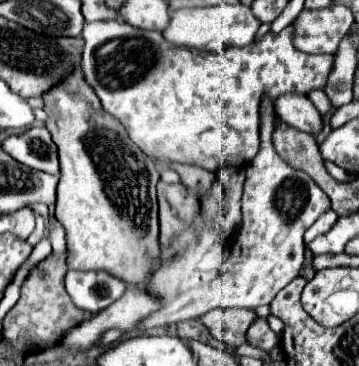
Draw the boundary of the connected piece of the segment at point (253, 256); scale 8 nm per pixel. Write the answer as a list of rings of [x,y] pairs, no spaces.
[[[263,95],[261,103],[261,149],[259,155],[247,167],[245,191],[243,191],[243,223],[231,255],[227,259],[227,267],[221,269],[219,277],[209,287],[199,287],[189,293],[183,293],[175,299],[177,321],[195,319],[215,307],[247,307],[253,309],[257,305],[269,305],[273,297],[287,287],[301,271],[305,261],[305,241],[303,233],[317,221],[321,213],[331,207],[327,195],[319,189],[319,185],[305,175],[289,167],[273,149],[271,133],[275,129],[275,113],[271,99]]]

